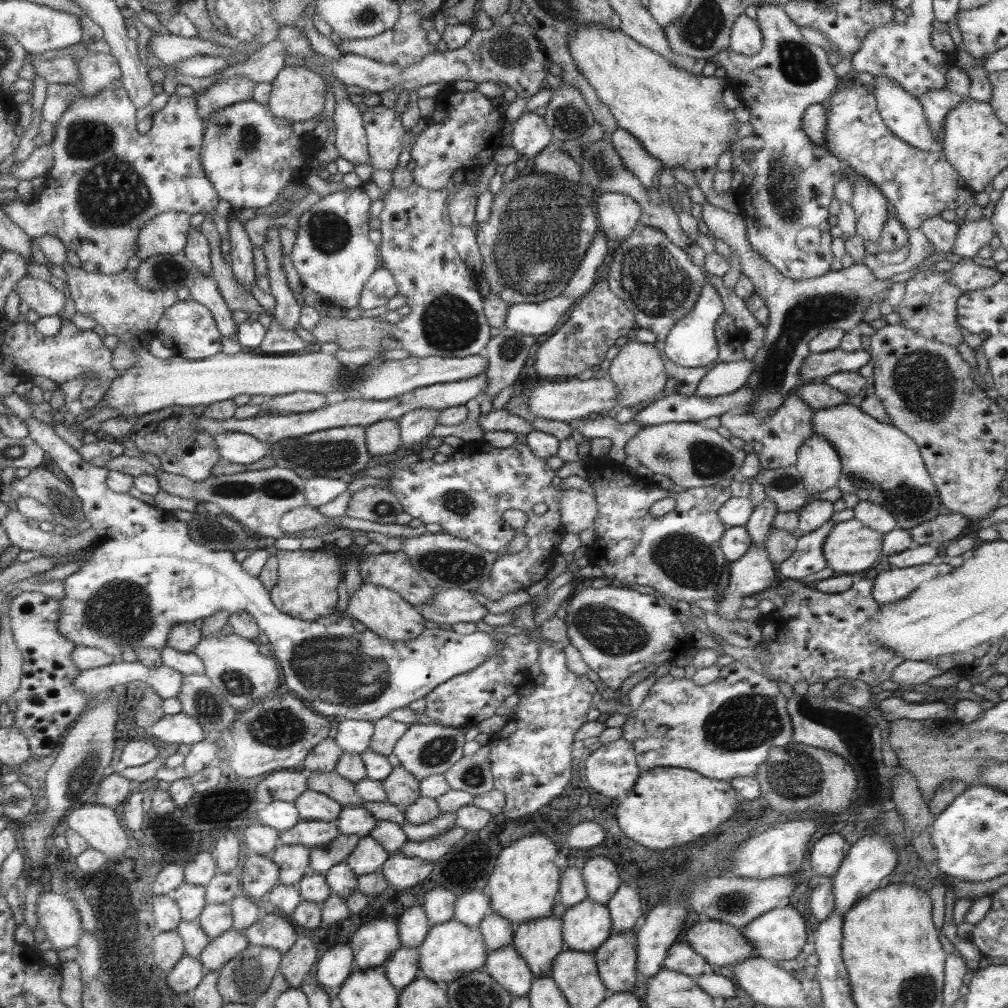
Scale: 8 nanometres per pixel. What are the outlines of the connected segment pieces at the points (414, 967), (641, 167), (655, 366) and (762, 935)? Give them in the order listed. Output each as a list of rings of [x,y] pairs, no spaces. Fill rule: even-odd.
[[[400,945],[381,965],[391,986],[400,990],[419,976],[419,951],[411,946]]]
[[[615,128],[610,139],[615,152],[617,152],[617,156],[619,156],[621,162],[623,162],[623,166],[631,171],[631,174],[633,174],[645,188],[650,188],[652,186],[651,184],[653,184],[655,174],[657,174],[661,168],[665,168],[665,165],[659,162],[659,159],[651,157],[643,146],[641,146],[641,143],[622,128]]]
[[[629,338],[623,346],[619,347],[617,355],[610,360],[610,365],[607,368],[607,374],[617,390],[617,409],[651,401],[662,392],[665,381],[668,379],[664,371],[664,363],[653,344],[641,344],[635,339]]]
[[[789,906],[765,912],[741,932],[753,944],[755,955],[772,962],[795,958],[807,936],[801,914]]]

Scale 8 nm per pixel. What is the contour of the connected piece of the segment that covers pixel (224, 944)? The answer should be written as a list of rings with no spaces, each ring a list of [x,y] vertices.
[[[229,928],[217,938],[211,938],[201,949],[198,959],[205,971],[219,970],[227,960],[249,945],[243,931]]]

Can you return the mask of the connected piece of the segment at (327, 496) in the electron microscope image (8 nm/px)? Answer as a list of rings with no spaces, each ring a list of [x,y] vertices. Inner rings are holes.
[[[313,476],[313,478],[304,479],[303,496],[305,496],[305,505],[316,508],[321,504],[331,502],[333,498],[345,492],[348,482],[343,478],[327,478],[326,476]]]

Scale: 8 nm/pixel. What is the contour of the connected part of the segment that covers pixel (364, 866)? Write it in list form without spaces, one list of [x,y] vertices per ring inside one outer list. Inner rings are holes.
[[[369,835],[358,837],[355,848],[347,855],[344,862],[356,875],[369,874],[381,868],[388,857],[388,852]]]

